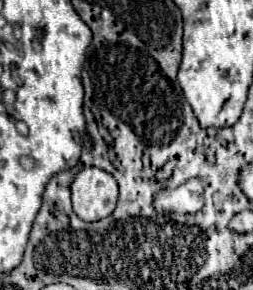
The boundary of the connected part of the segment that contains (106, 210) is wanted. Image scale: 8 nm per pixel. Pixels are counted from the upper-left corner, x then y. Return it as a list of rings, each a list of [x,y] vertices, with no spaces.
[[[83,168],[71,184],[73,212],[83,222],[97,222],[113,214],[117,204],[115,178],[99,168]]]

